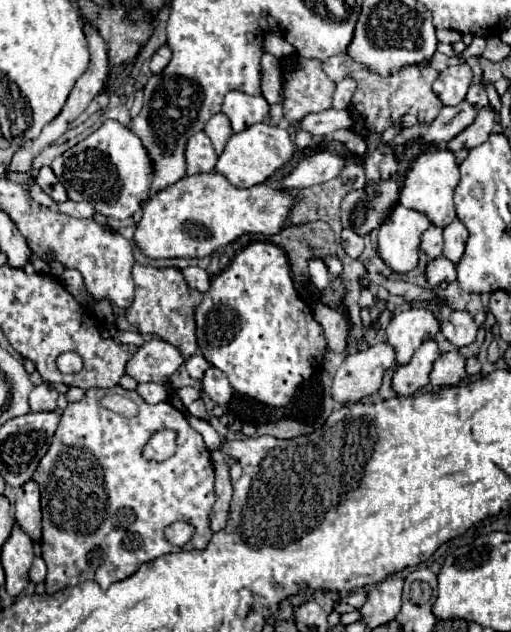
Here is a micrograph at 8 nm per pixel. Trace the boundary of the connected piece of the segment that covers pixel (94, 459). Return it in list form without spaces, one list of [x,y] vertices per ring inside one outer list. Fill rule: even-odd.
[[[121,385],[99,389],[91,387],[85,391],[85,397],[77,403],[69,403],[59,419],[59,427],[53,435],[53,443],[45,457],[41,459],[33,481],[41,489],[41,507],[43,507],[43,559],[47,563],[47,593],[55,593],[67,585],[77,585],[83,581],[97,581],[103,589],[111,583],[127,579],[133,575],[141,563],[153,561],[165,553],[173,551],[193,551],[205,549],[211,539],[209,515],[215,503],[215,477],[211,467],[209,451],[201,439],[201,435],[189,425],[185,415],[177,411],[171,403],[145,403],[137,391],[127,391]],[[109,393],[119,393],[133,399],[139,407],[135,417],[123,417],[111,413],[99,405],[99,399]],[[161,429],[171,429],[177,433],[177,449],[175,455],[163,463],[145,461],[143,447],[149,437]],[[175,521],[185,521],[195,527],[193,537],[183,547],[173,547],[163,531],[167,525]]]

